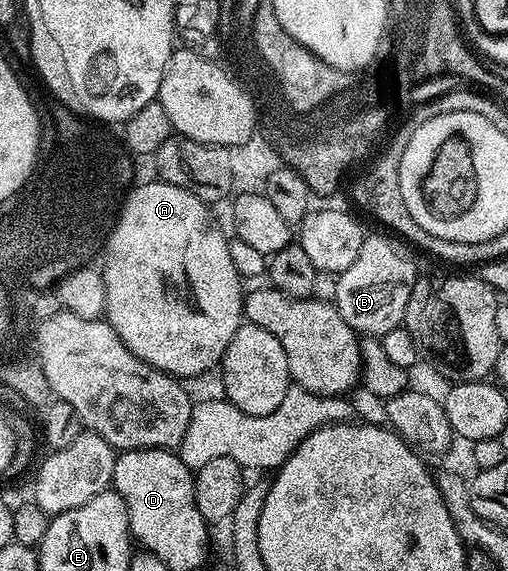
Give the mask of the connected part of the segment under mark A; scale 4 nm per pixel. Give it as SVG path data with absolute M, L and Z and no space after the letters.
M152 179L148 185L138 186L136 184L122 202L118 220L105 242L105 252L102 254L104 257L101 272L105 283L105 303L107 304L105 320L107 324L113 327L113 331L123 340L125 347L129 347L129 351L133 351L133 355L137 355L137 359L165 371L170 377L180 379L212 372L222 362L223 351L229 343L229 339L233 339L233 335L245 321L243 315L245 289L239 286L241 284L239 272L237 267L233 267L233 259L229 259L228 238L223 237L222 231L215 226L215 221L207 209L210 209L208 202L197 199L197 195L193 195L181 187L173 187L164 181Z

